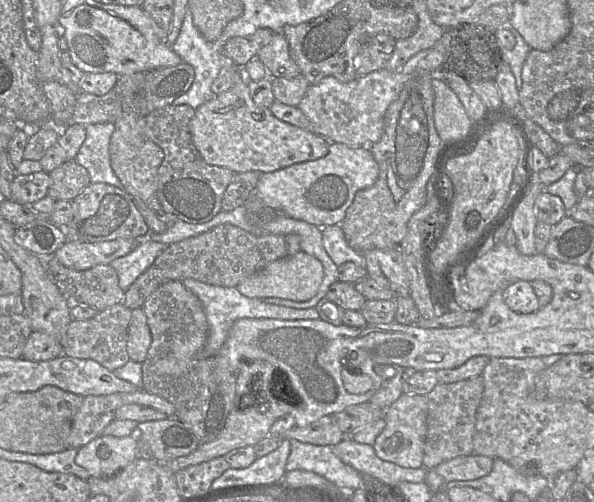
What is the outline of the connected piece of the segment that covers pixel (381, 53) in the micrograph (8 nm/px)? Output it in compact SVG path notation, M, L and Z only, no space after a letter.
M378 33L370 40L366 40L355 57L357 76L384 68L394 51L396 41L385 33Z

